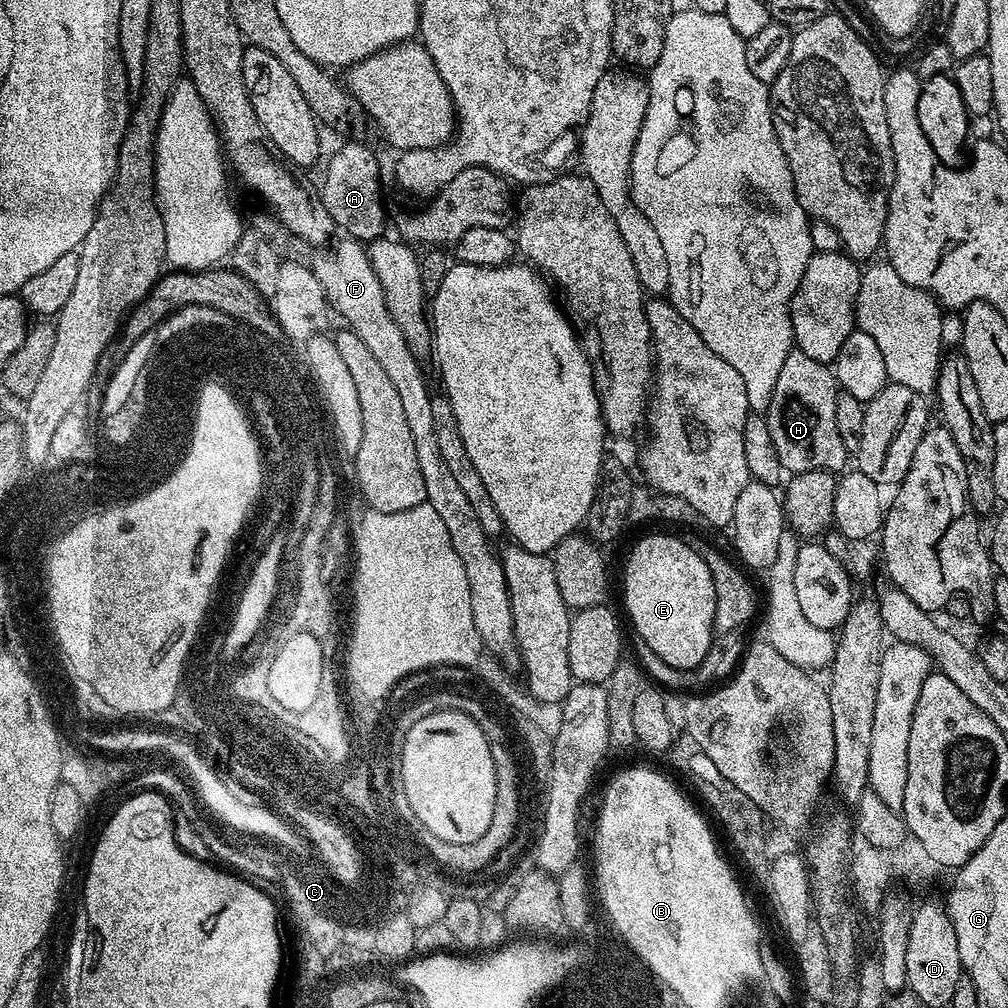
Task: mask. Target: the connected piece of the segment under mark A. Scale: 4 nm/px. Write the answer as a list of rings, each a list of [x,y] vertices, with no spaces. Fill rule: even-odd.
[[[345,142],[337,153],[327,157],[328,165],[324,168],[324,185],[319,185],[318,191],[324,199],[326,210],[330,210],[330,218],[337,229],[345,237],[361,242],[371,242],[381,239],[384,228],[384,208],[380,205],[380,164],[376,156],[364,144]]]

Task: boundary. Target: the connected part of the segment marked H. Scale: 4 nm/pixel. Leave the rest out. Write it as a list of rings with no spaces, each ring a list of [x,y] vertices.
[[[798,350],[791,351],[786,362],[782,362],[766,419],[774,450],[778,450],[778,462],[782,462],[785,473],[806,470],[839,473],[847,460],[849,463],[850,450],[842,442],[842,434],[838,434],[838,422],[834,422],[837,391],[836,378],[829,365],[814,362],[814,358]]]

